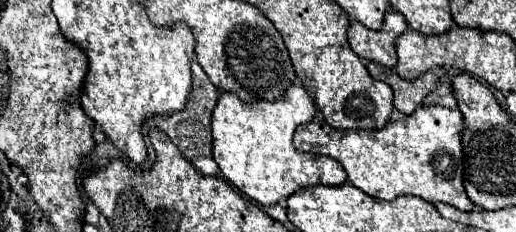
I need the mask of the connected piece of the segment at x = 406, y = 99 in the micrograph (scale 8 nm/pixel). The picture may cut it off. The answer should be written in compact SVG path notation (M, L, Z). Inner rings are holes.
M369 63L367 65L369 73L373 79L377 81L385 81L395 97L393 97L393 107L399 109L401 113L405 115L411 115L423 101L423 97L427 93L431 93L439 81L439 73L437 71L427 71L425 75L419 75L417 79L411 79L411 81L405 81L401 79L395 71L389 71L387 67L379 65L379 63Z

